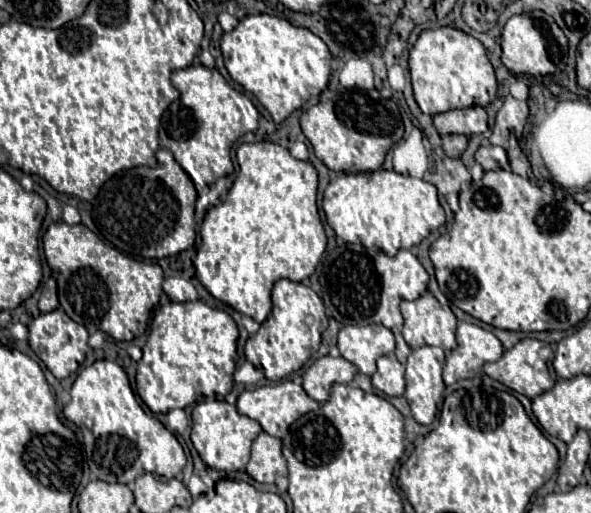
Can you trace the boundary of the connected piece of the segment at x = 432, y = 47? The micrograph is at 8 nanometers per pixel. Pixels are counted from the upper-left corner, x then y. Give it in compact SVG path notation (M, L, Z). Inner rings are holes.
M451 26L423 30L409 52L409 74L423 114L435 116L455 108L487 106L497 94L497 80L483 44Z

